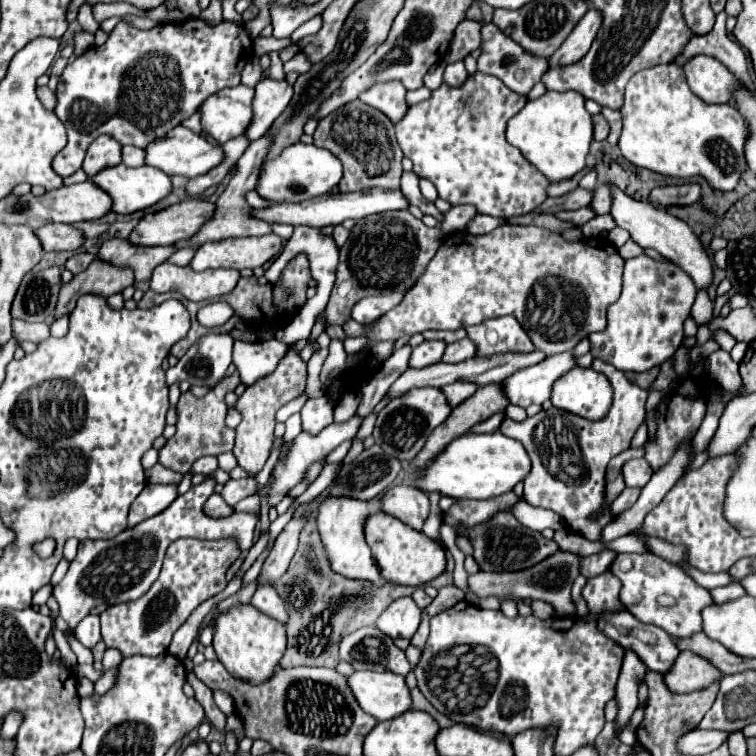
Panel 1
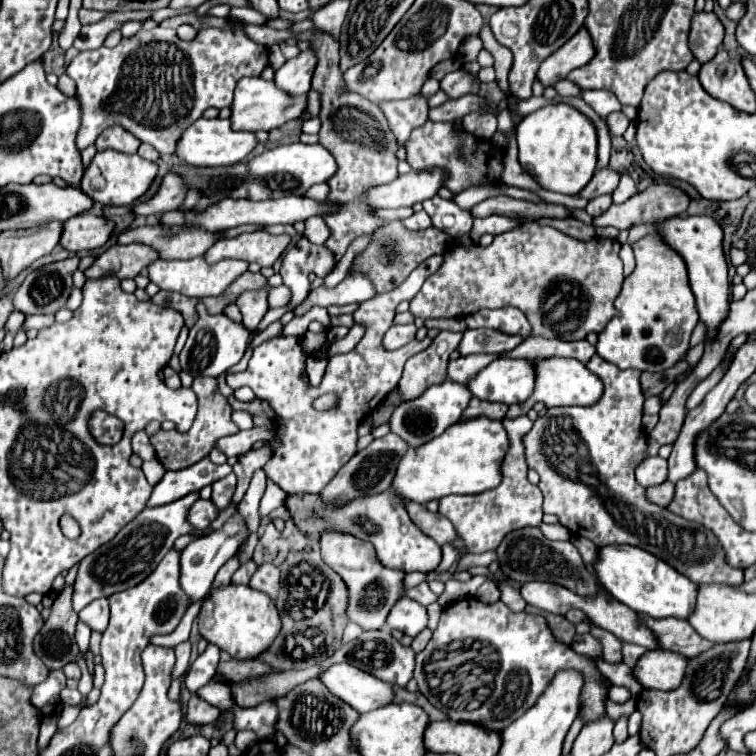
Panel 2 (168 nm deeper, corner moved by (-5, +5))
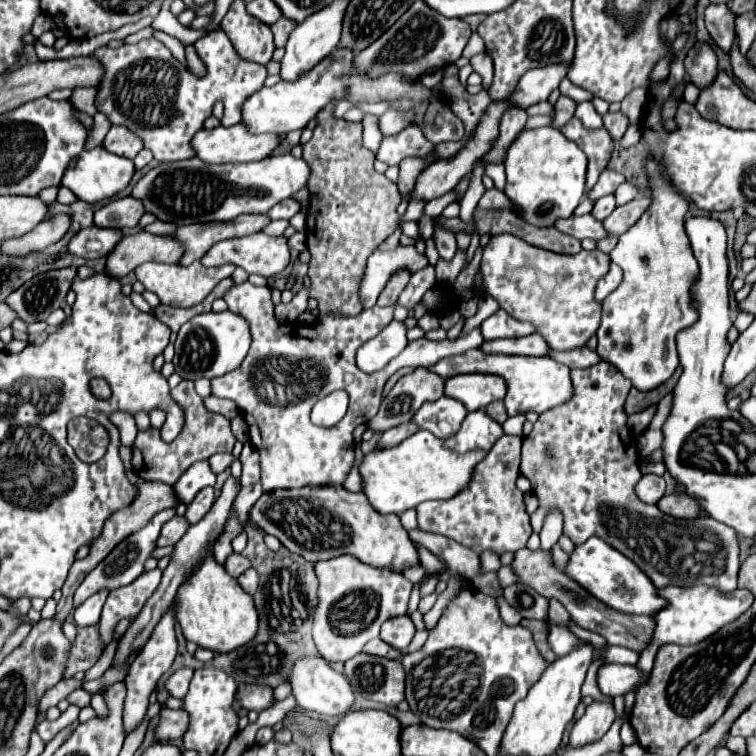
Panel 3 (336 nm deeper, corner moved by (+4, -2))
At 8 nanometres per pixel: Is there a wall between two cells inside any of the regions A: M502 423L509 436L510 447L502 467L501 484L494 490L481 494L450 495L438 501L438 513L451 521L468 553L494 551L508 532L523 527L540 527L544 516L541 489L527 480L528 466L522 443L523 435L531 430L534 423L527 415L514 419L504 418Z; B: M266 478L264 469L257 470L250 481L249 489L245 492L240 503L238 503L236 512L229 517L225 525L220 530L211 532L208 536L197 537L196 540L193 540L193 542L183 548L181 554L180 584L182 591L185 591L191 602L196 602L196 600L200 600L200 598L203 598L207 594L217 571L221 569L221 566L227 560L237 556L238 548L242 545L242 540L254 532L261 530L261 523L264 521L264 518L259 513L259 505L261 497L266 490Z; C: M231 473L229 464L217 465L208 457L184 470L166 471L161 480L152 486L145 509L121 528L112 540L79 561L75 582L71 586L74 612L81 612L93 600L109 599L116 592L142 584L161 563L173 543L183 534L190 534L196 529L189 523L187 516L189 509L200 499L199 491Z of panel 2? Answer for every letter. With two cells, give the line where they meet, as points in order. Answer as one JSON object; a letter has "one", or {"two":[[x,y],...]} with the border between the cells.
{"A":"one","B":{"two":[[235,512],[244,525],[247,536]]},"C":{"two":[[198,491],[191,491],[162,505],[146,507]]}}

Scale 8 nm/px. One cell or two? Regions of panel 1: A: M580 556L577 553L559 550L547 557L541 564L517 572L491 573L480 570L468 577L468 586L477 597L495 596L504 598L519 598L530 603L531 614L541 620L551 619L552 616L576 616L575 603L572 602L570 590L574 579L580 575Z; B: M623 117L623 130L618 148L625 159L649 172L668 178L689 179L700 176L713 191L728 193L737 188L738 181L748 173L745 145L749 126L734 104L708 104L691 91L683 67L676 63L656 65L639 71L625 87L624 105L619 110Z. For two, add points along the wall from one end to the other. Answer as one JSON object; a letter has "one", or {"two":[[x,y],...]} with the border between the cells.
{"A":{"two":[[529,602],[532,599],[544,600],[556,614]]},"B":"one"}

